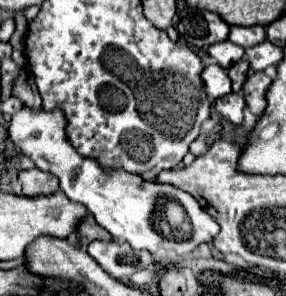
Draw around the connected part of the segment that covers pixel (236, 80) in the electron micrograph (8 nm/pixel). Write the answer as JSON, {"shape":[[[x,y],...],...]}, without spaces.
{"shape":[[[240,60],[236,66],[232,66],[232,70],[228,70],[228,74],[230,74],[230,78],[232,78],[232,90],[234,90],[234,92],[240,92],[242,84],[246,82],[248,72],[250,72],[250,66],[248,66],[246,60]]]}

